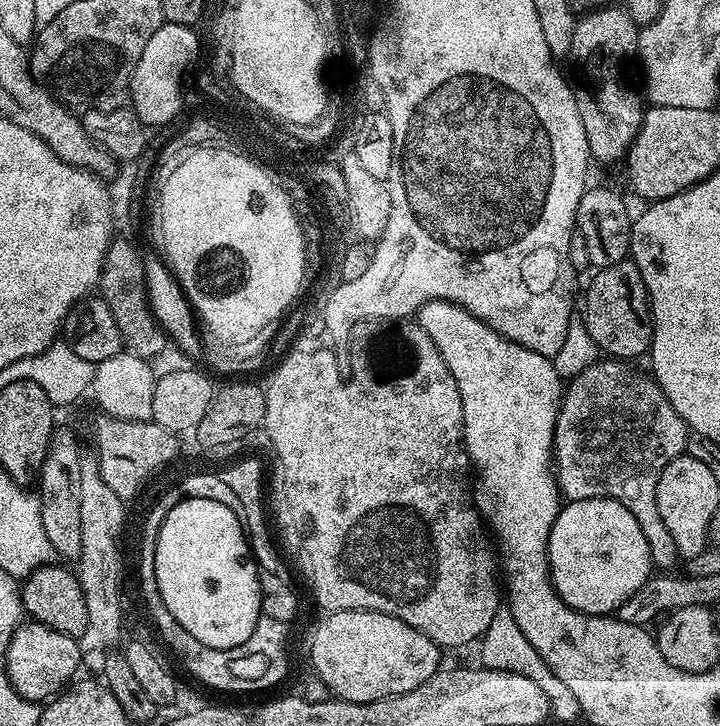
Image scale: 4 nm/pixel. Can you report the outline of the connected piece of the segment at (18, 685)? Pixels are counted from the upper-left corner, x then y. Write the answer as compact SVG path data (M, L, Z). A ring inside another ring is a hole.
M21 623L10 638L6 654L6 670L17 694L27 700L51 701L77 675L75 672L81 671L82 644L80 643L77 637L62 634L45 624Z

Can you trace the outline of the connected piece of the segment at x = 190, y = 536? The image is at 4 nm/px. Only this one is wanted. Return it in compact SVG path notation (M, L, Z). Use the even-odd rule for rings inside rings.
M205 498L180 501L163 515L158 524L157 545L161 549L180 548L180 556L169 560L164 560L163 551L154 554L154 574L166 610L178 618L183 630L206 646L241 646L254 634L254 626L262 615L260 572L240 525L241 517L221 502Z

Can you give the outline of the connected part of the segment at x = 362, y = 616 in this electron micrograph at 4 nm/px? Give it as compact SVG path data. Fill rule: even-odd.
M350 610L349 612L330 612L316 628L312 636L312 668L328 687L329 693L337 700L346 702L378 702L422 686L435 672L441 671L440 655L442 649L426 634L414 630L406 622L381 612Z

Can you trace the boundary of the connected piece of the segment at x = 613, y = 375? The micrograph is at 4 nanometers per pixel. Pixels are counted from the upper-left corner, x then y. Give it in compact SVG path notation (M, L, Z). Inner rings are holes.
M601 358L596 363L589 366L586 370L582 370L577 376L571 377L567 381L566 387L563 389L560 397L560 408L556 412L556 425L552 431L552 458L554 461L554 471L556 473L556 485L560 488L561 497L565 501L569 500L585 500L586 498L610 498L614 502L622 502L622 506L626 506L626 510L630 510L630 514L634 514L634 519L638 522L638 526L642 526L642 534L646 534L646 542L650 546L650 554L652 555L652 563L657 569L672 570L678 557L676 555L676 547L674 540L670 538L670 532L666 530L666 526L662 526L662 516L658 514L658 502L656 501L656 487L658 486L658 478L662 474L662 470L673 458L681 455L685 451L684 443L690 437L690 429L685 424L684 419L674 410L674 406L670 406L670 402L666 398L666 394L656 383L651 375L643 376L640 372L635 372L632 366L625 361L615 358Z

